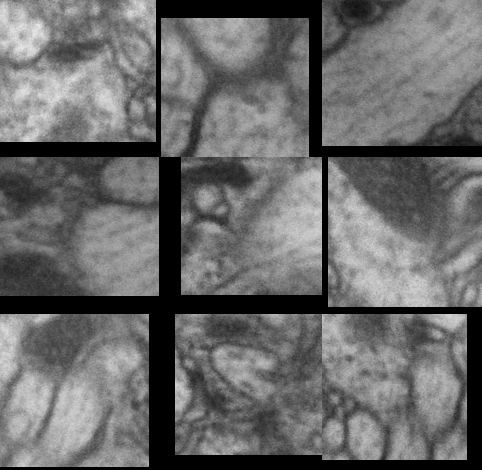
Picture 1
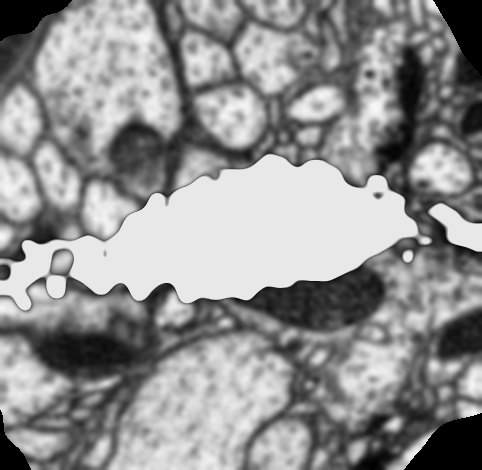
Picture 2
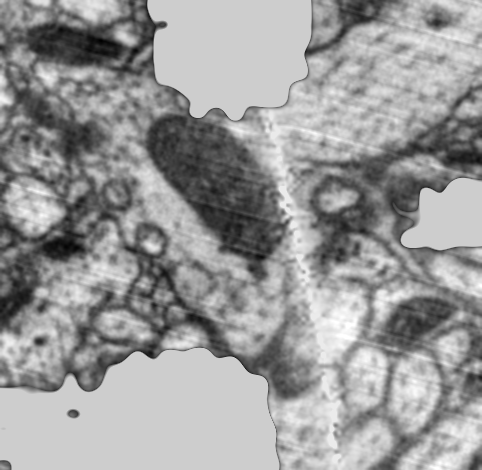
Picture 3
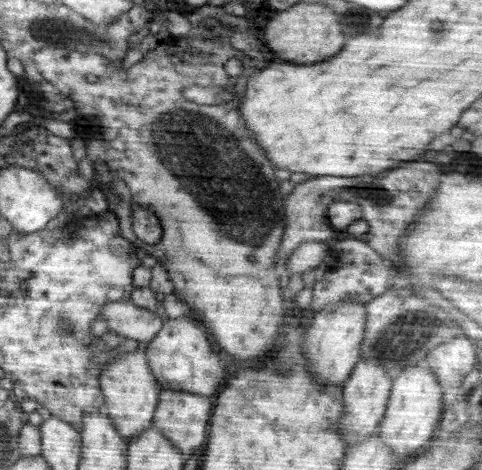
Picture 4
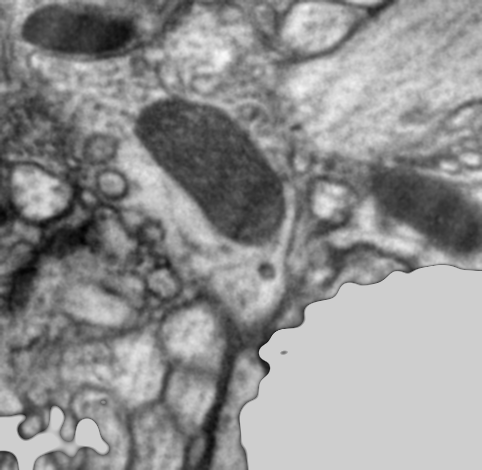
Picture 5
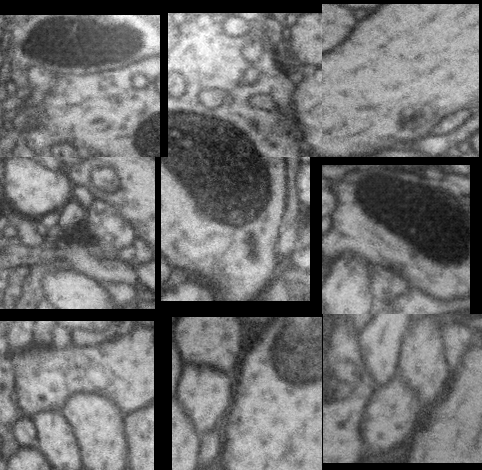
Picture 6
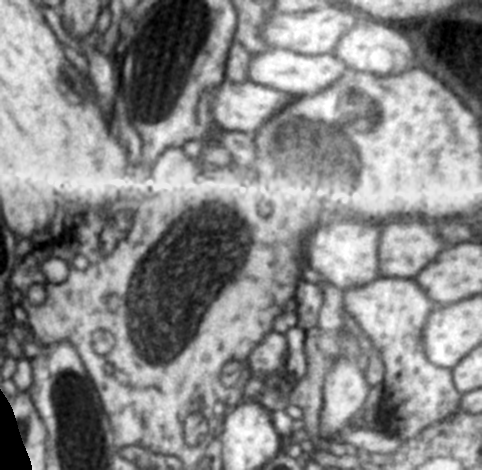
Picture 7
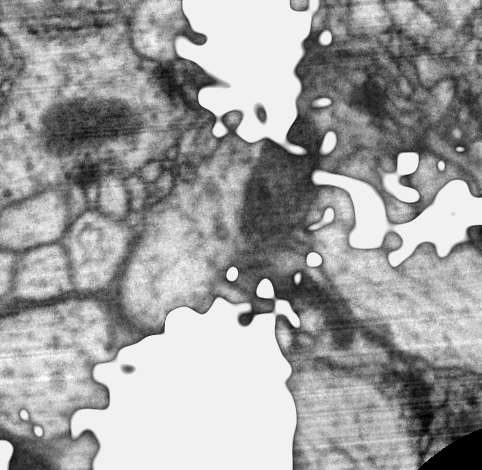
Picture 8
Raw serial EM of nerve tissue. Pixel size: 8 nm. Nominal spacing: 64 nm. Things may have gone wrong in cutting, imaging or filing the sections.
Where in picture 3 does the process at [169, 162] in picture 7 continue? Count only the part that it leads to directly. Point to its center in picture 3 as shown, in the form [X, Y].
[333, 198]

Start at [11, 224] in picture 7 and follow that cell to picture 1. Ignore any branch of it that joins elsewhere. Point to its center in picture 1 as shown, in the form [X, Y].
[143, 176]

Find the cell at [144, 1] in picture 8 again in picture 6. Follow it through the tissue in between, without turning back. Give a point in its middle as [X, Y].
[35, 191]

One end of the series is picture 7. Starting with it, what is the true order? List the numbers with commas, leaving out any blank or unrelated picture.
7, 6, 5, 2, 3, 4, 1, 8

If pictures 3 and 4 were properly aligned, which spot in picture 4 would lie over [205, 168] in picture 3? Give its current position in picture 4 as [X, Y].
[203, 158]

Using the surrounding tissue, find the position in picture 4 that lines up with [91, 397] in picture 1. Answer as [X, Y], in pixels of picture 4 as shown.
[425, 400]

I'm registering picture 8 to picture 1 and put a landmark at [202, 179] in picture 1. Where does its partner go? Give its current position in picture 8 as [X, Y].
[323, 306]

